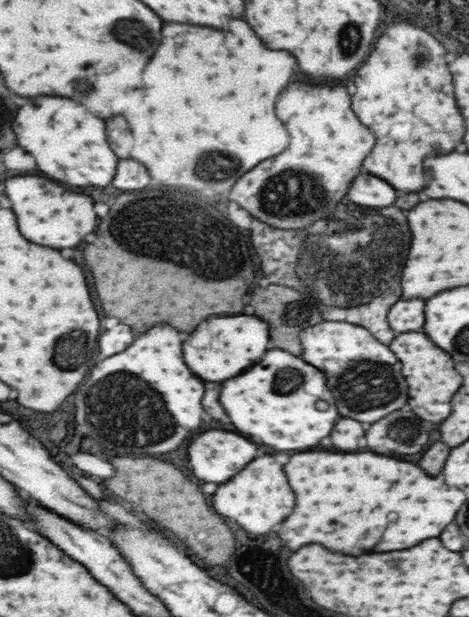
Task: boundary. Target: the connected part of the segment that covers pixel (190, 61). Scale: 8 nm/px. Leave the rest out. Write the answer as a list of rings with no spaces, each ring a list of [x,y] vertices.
[[[226,19],[224,27],[216,31],[176,23],[162,25],[162,43],[146,67],[146,83],[150,83],[144,115],[140,115],[138,129],[130,129],[134,137],[130,157],[140,161],[160,185],[228,191],[254,163],[278,155],[286,145],[288,135],[274,117],[274,101],[292,81],[294,67],[294,57],[286,51],[266,49],[240,19]]]

